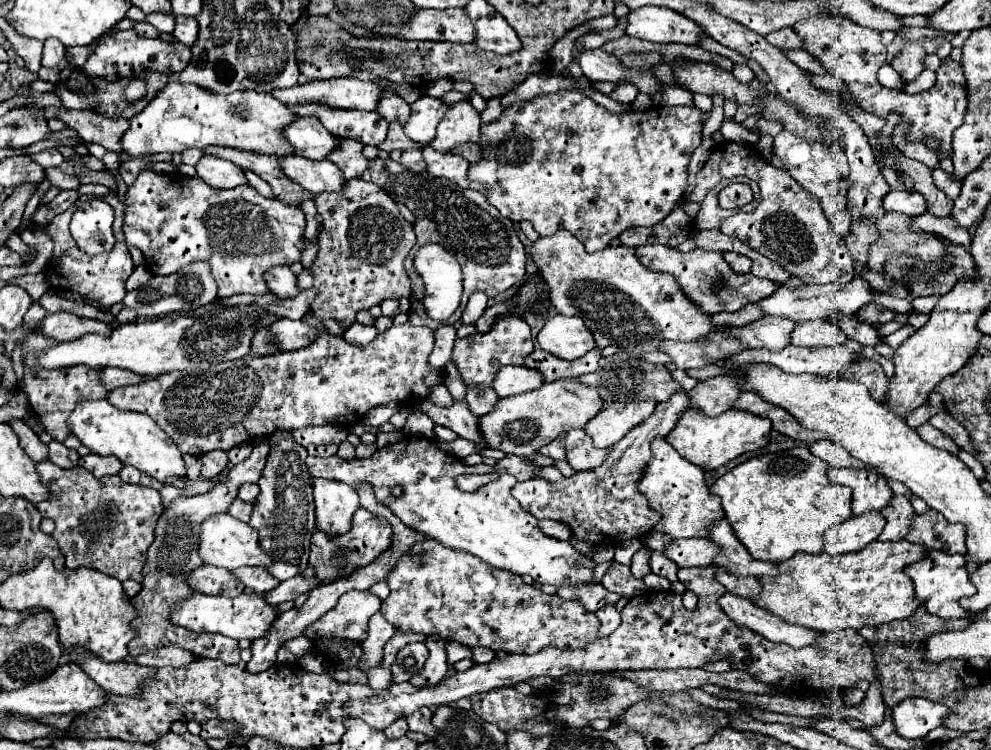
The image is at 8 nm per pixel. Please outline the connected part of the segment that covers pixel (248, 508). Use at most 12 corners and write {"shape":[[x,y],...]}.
{"shape":[[237,497],[228,513],[248,523],[252,513],[250,503]]}

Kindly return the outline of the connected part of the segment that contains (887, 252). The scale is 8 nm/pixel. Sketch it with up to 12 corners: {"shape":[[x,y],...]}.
{"shape":[[885,213],[869,247],[868,267],[881,273],[885,259],[913,253],[939,259],[943,239],[909,231],[911,217]]}

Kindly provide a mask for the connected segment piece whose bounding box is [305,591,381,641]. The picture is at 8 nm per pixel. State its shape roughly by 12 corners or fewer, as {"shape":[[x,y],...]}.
{"shape":[[349,591],[305,629],[363,641],[381,607],[371,591]]}

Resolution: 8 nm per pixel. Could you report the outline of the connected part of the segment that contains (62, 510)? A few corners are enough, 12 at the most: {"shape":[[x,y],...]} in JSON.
{"shape":[[35,463],[65,567],[141,583],[159,491]]}

